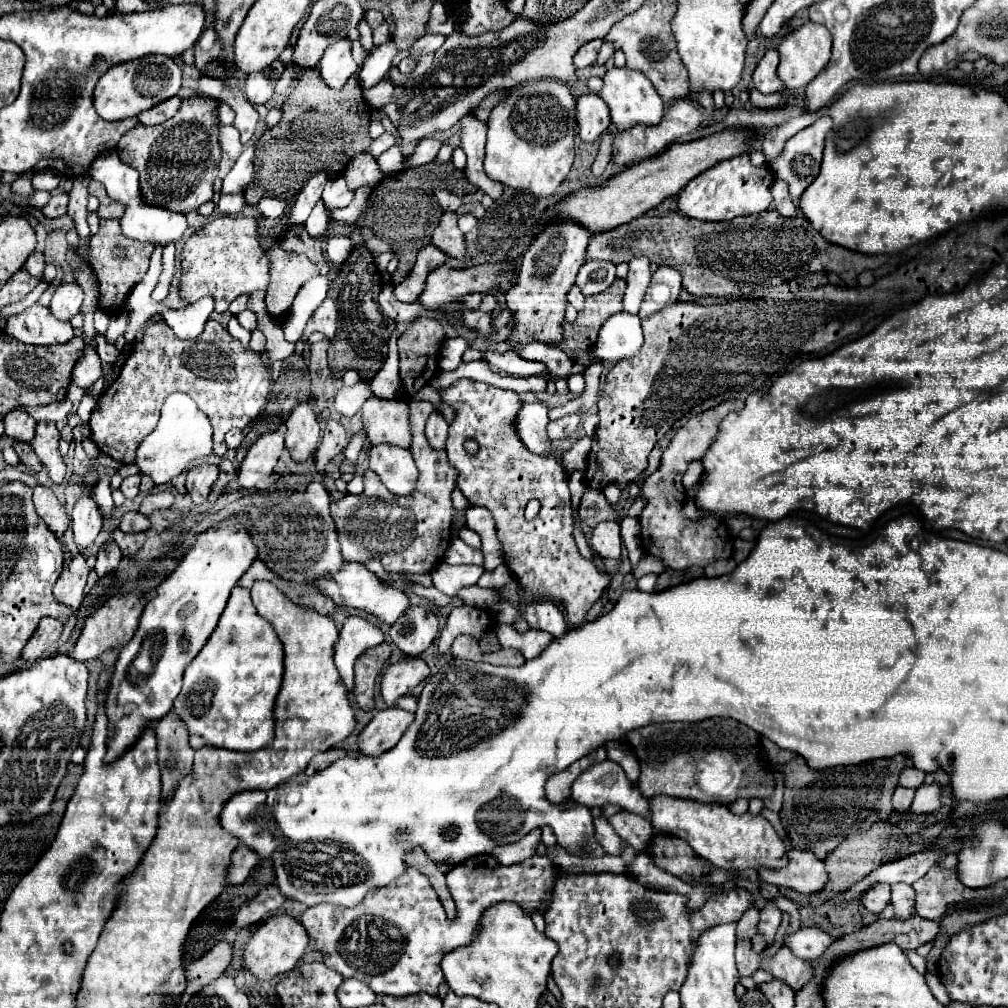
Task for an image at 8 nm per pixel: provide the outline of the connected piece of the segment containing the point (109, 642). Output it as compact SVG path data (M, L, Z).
M134 591L134 593L128 593L128 595L116 595L112 599L108 599L96 613L92 613L86 623L84 623L84 629L76 641L76 647L74 647L74 653L72 657L76 657L78 661L88 661L88 659L96 659L100 657L104 651L110 651L110 649L122 649L134 635L134 631L138 629L138 621L140 621L140 615L142 615L142 593Z

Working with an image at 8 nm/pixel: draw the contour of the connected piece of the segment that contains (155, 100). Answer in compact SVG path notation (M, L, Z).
M154 55L126 65L114 65L108 69L96 89L94 89L94 107L104 121L122 121L128 117L138 117L142 111L174 97L182 87L182 69L170 57Z

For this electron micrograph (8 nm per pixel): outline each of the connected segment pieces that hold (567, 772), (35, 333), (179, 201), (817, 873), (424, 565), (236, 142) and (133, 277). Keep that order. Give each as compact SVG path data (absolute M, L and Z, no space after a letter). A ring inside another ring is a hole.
M600 749L600 751L594 751L594 753L590 753L590 755L582 757L582 759L578 759L576 763L572 763L568 769L564 769L564 771L554 773L552 777L548 777L546 787L544 787L544 789L546 789L546 799L548 799L552 805L558 805L558 803L566 801L566 799L570 797L570 787L572 787L572 783L576 781L576 777L578 777L584 769L588 769L590 765L602 761L604 757L606 757L606 755L604 755L602 749Z
M32 305L24 313L8 319L4 333L26 345L56 345L72 339L72 325L52 315L48 307Z
M194 97L186 99L178 113L168 119L162 125L154 127L142 127L138 125L136 129L128 131L118 147L116 153L118 157L126 163L132 165L136 171L140 171L140 193L142 201L148 205L158 205L162 209L174 211L174 213L188 213L196 211L202 203L210 201L214 191L212 183L218 177L218 163L220 163L220 145L218 145L218 111L216 111L216 101L208 97Z
M788 851L788 865L784 869L760 869L760 879L766 881L766 883L772 883L772 885L778 885L778 887L788 887L788 889L794 889L802 895L812 895L812 893L818 893L824 889L826 881L828 881L828 873L824 871L824 861L820 861L814 853L810 851Z
M412 401L410 403L410 429L412 429L412 443L410 443L410 453L416 461L418 467L418 481L416 487L410 495L400 497L390 493L382 481L378 481L378 475L374 471L366 471L364 473L364 491L360 495L346 495L344 499L336 499L330 505L336 529L338 529L338 539L342 545L342 555L346 561L358 561L364 563L370 557L380 557L380 563L386 567L388 573L398 573L402 575L404 571L408 573L428 573L432 571L440 557L444 555L446 549L446 541L450 537L450 525L452 525L452 501L450 501L450 491L456 487L456 469L452 469L452 465L448 463L446 451L444 449L432 449L430 443L426 441L424 435L424 423L428 419L428 415L434 411L434 405L430 401Z
M233 125L219 127L219 144L226 154L235 160L243 151L243 145L240 145L240 133Z
M102 219L100 221L100 231L90 237L90 245L88 245L88 261L100 281L100 299L98 299L100 309L104 309L110 315L116 315L124 307L124 299L134 289L134 285L138 281L142 281L142 277L148 271L150 253L152 253L152 249L148 249L148 245L140 245L138 241L124 239L120 235L120 225L116 219ZM116 245L126 247L126 259L114 257Z

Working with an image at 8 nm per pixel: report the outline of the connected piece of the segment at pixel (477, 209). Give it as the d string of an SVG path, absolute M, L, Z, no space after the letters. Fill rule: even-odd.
M472 201L472 203L466 203L466 205L460 205L458 209L456 209L456 213L458 215L462 215L462 213L472 213L474 217L478 217L478 219L482 219L484 217L484 207L478 203L478 201Z

